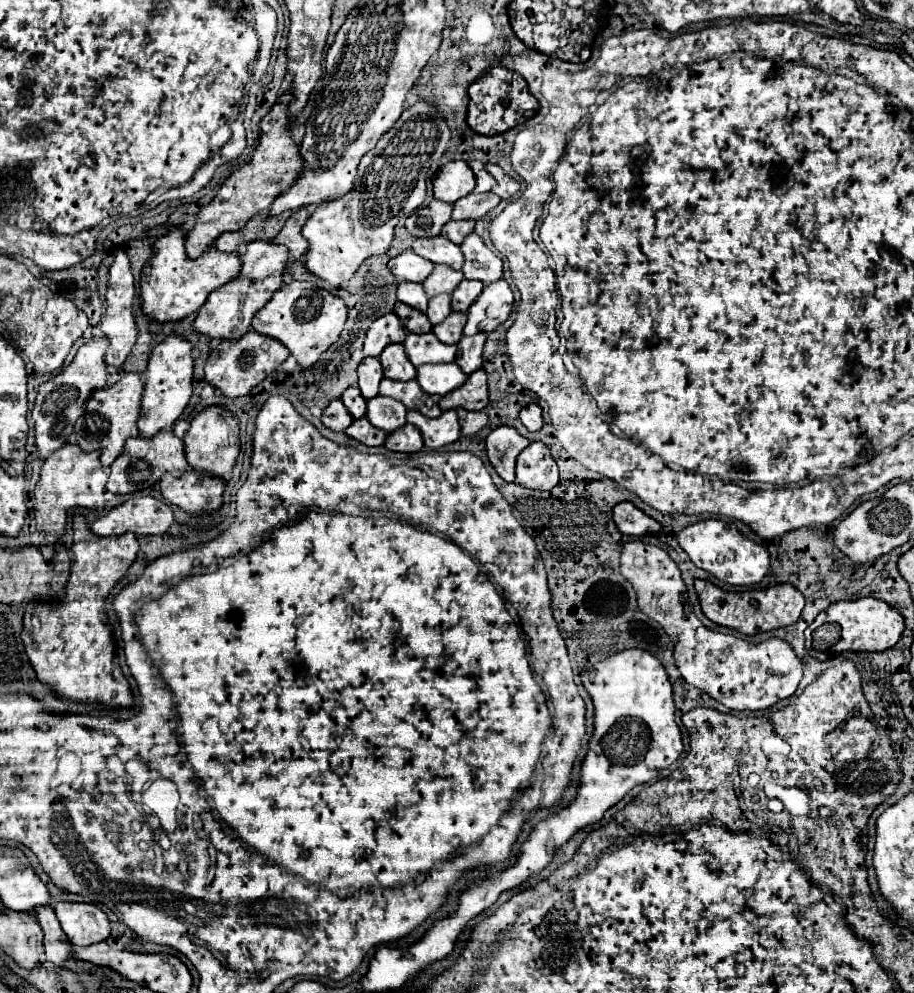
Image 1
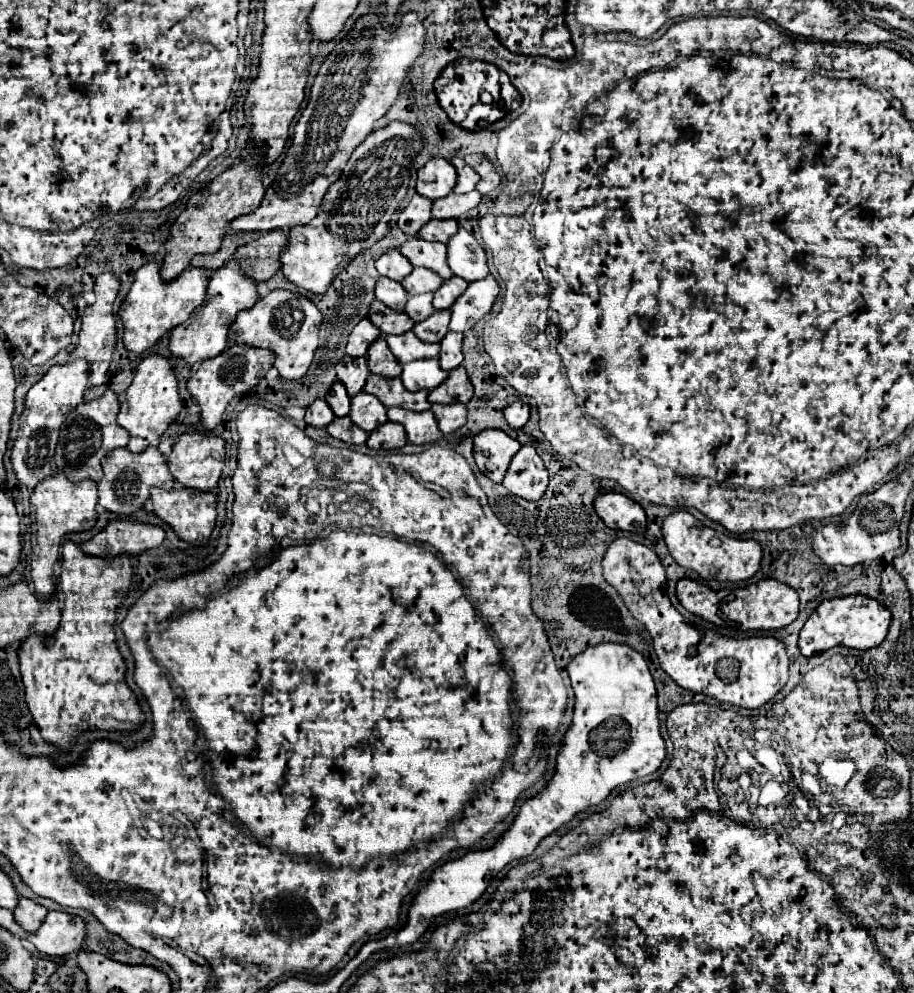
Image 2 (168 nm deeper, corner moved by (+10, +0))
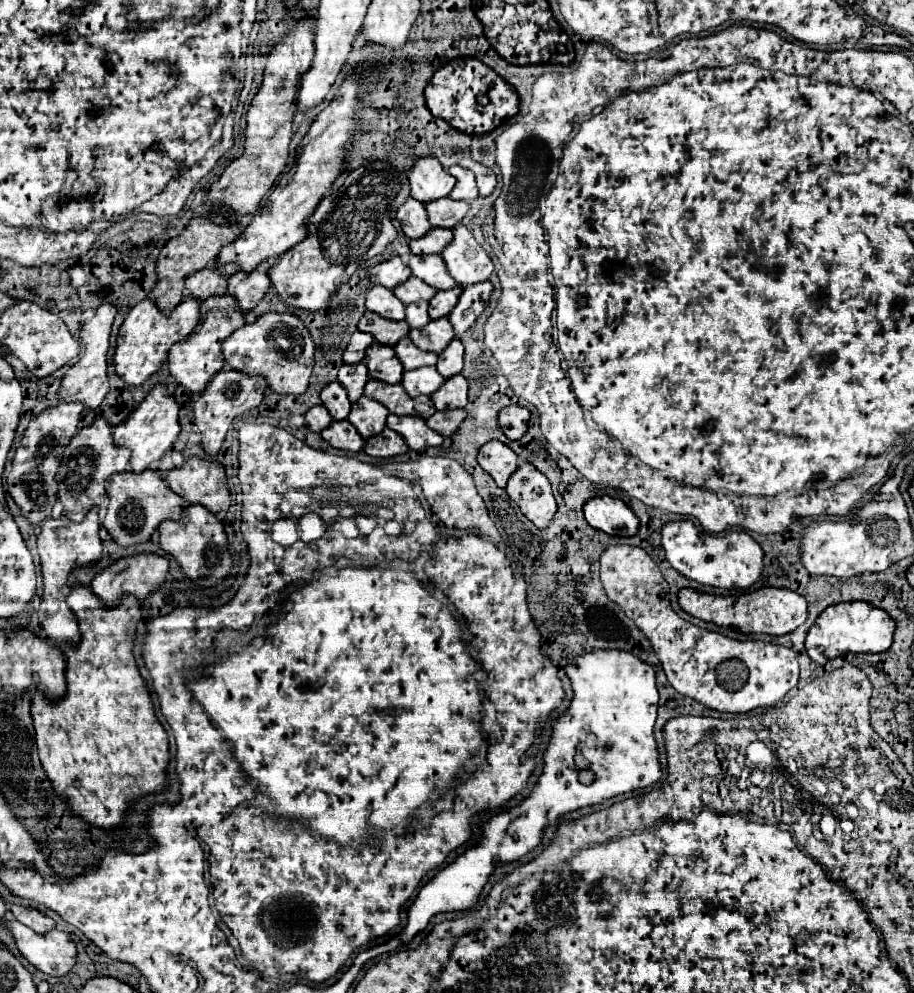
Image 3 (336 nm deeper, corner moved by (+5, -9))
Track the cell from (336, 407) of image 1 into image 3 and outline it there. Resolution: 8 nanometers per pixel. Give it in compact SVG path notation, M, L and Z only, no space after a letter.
M314 406L314 408L310 408L304 418L306 418L306 426L308 426L312 432L322 432L322 430L328 428L330 422L332 422L332 418L330 418L330 414L328 414L328 410L326 410L324 406Z

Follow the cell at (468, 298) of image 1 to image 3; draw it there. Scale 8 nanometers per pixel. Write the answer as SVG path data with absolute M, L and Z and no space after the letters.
M460 286L444 290L444 292L436 292L436 296L430 300L430 306L428 306L430 318L436 320L436 318L442 318L442 316L448 316L450 310L456 306L460 294L462 294Z

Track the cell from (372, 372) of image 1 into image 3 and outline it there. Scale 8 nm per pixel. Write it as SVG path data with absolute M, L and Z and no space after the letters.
M342 364L338 370L338 382L346 388L350 402L356 402L362 392L364 386L368 382L368 368L366 364Z

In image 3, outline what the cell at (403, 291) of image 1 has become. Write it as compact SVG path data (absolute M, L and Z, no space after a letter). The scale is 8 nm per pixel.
M372 286L366 294L366 310L380 314L388 320L404 320L404 304L384 286Z

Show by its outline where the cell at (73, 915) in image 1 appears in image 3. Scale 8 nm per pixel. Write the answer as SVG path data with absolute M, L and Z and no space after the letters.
M6 918L4 924L18 940L20 954L40 972L48 976L64 976L76 964L76 944L70 934L60 930L36 934L14 918Z

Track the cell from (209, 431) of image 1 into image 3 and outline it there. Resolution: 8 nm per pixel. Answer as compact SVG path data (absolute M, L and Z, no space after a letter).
M190 458L182 468L168 472L166 484L174 494L182 496L186 504L202 504L212 514L226 512L230 506L226 472L218 462Z

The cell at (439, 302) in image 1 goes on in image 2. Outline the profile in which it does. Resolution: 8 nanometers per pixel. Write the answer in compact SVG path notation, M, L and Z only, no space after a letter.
M423 293L423 295L413 295L409 297L407 305L405 305L405 313L415 321L423 321L427 319L435 309L433 309L433 293Z

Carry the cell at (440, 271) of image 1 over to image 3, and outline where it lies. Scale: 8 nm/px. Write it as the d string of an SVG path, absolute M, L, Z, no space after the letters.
M410 276L402 286L396 286L394 288L394 294L404 304L410 304L410 302L420 302L420 300L430 300L436 294L436 290L432 286L428 286L426 282Z

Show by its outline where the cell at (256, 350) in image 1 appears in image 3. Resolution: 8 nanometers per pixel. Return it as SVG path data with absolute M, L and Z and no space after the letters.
M222 370L212 378L208 388L200 396L196 396L196 402L192 406L194 424L202 436L202 448L208 456L218 454L224 442L224 436L230 428L230 422L236 416L256 408L264 398L264 390L266 390L266 382L260 376L244 376L242 372L236 372L236 370Z

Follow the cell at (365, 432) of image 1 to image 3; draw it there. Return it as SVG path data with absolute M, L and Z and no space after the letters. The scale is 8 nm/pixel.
M338 420L332 422L326 430L320 432L320 436L334 448L340 450L350 450L350 452L358 452L364 446L364 438L354 430L354 426L350 426L348 420Z

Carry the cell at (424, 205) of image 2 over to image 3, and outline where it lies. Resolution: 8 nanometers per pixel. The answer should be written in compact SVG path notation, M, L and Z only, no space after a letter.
M408 198L396 210L396 218L398 218L398 222L408 238L420 238L430 230L430 222L428 222L424 204L414 200L414 198Z

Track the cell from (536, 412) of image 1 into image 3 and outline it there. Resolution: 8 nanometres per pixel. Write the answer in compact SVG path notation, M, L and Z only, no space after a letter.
M518 404L506 406L498 414L498 424L508 440L520 440L528 430L528 420L530 420L530 412Z

